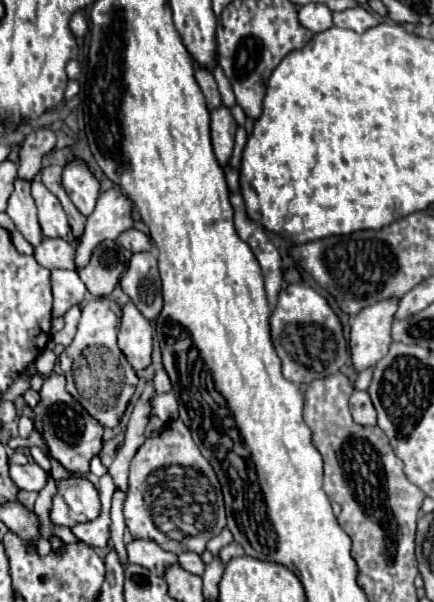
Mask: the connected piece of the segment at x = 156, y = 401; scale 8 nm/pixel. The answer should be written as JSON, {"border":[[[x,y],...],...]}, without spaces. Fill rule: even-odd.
{"border":[[[164,393],[164,395],[156,395],[152,399],[152,407],[154,413],[162,419],[162,421],[174,421],[178,417],[178,401],[172,393]]]}

